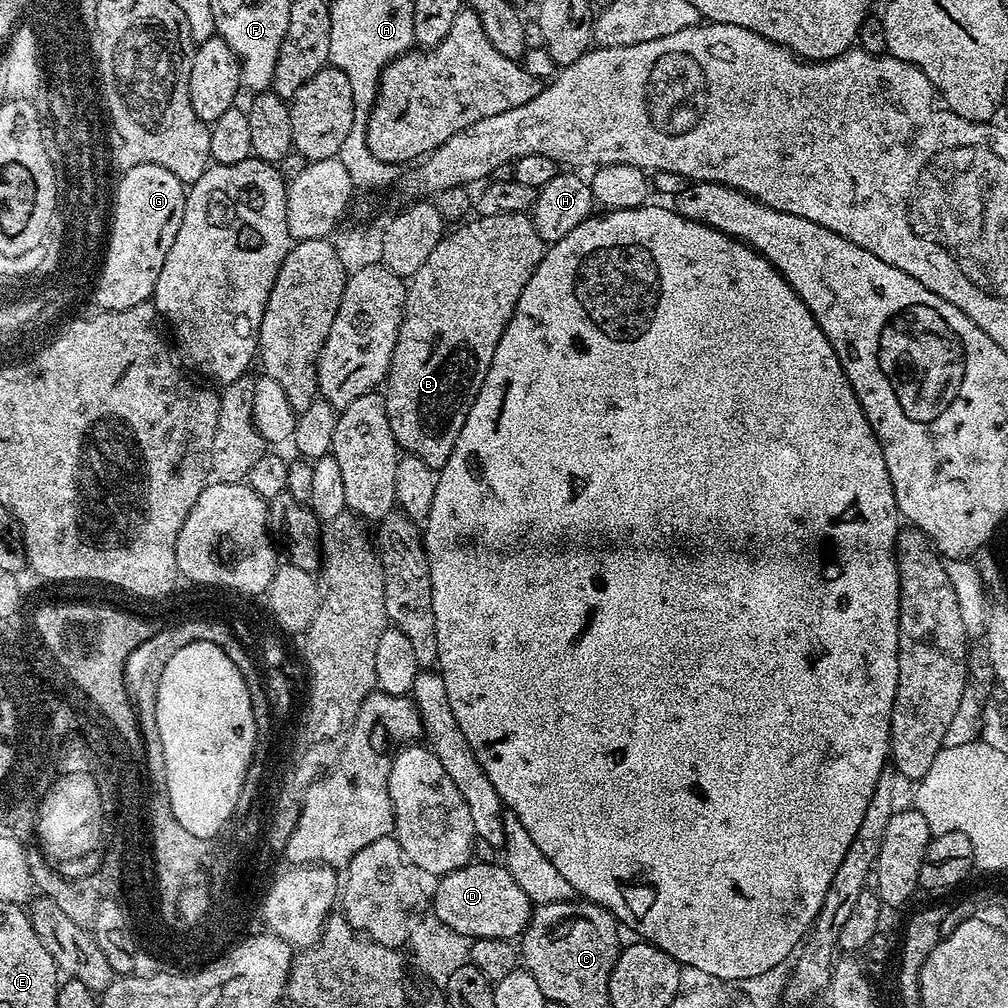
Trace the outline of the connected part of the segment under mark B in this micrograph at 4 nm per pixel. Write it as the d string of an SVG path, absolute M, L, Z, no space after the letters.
M523 212L476 216L472 218L469 224L466 223L453 227L451 231L443 235L434 250L431 251L426 262L407 281L404 293L404 317L400 323L394 354L388 367L386 387L382 392L386 402L386 414L390 418L390 430L394 430L394 438L397 445L405 453L422 458L422 462L426 462L426 466L437 470L448 461L450 450L454 450L454 442L458 442L458 434L462 434L462 426L466 422L466 414L470 414L470 406L474 406L474 398L478 398L478 394L482 390L482 382L486 378L486 370L490 370L490 362L494 362L494 350L498 350L498 342L518 306L518 298L522 298L522 290L526 290L526 282L530 282L534 270L538 270L538 262L542 262L546 251L546 243L539 236L538 230L532 225L531 215Z

